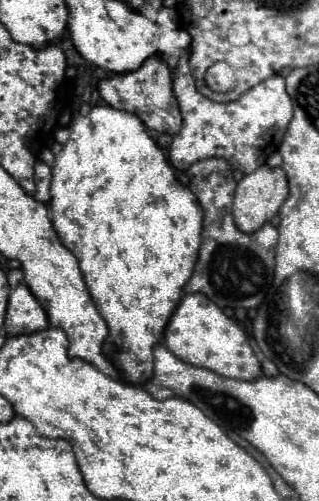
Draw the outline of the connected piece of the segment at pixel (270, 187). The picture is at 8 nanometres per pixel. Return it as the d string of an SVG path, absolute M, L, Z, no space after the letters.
M259 167L257 171L245 175L239 183L237 183L237 191L235 191L235 199L233 199L233 217L235 217L235 225L243 231L243 233L253 233L259 227L263 227L265 223L271 221L271 217L279 211L279 207L285 203L289 195L287 189L287 177L283 173L281 167Z

